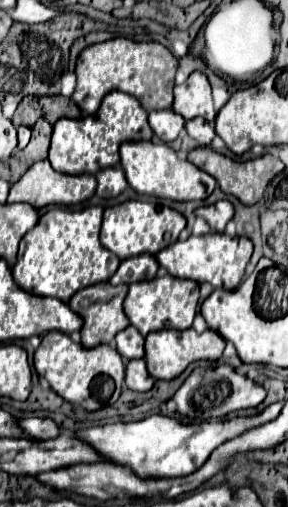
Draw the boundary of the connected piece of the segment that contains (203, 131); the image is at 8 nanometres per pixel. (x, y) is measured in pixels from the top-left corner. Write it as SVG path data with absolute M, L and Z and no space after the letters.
M196 117L196 119L188 121L188 123L186 123L186 131L188 131L188 135L190 135L198 145L210 145L212 139L216 137L216 133L214 133L214 129L210 127L210 123L208 123L206 119L202 119L202 117Z

